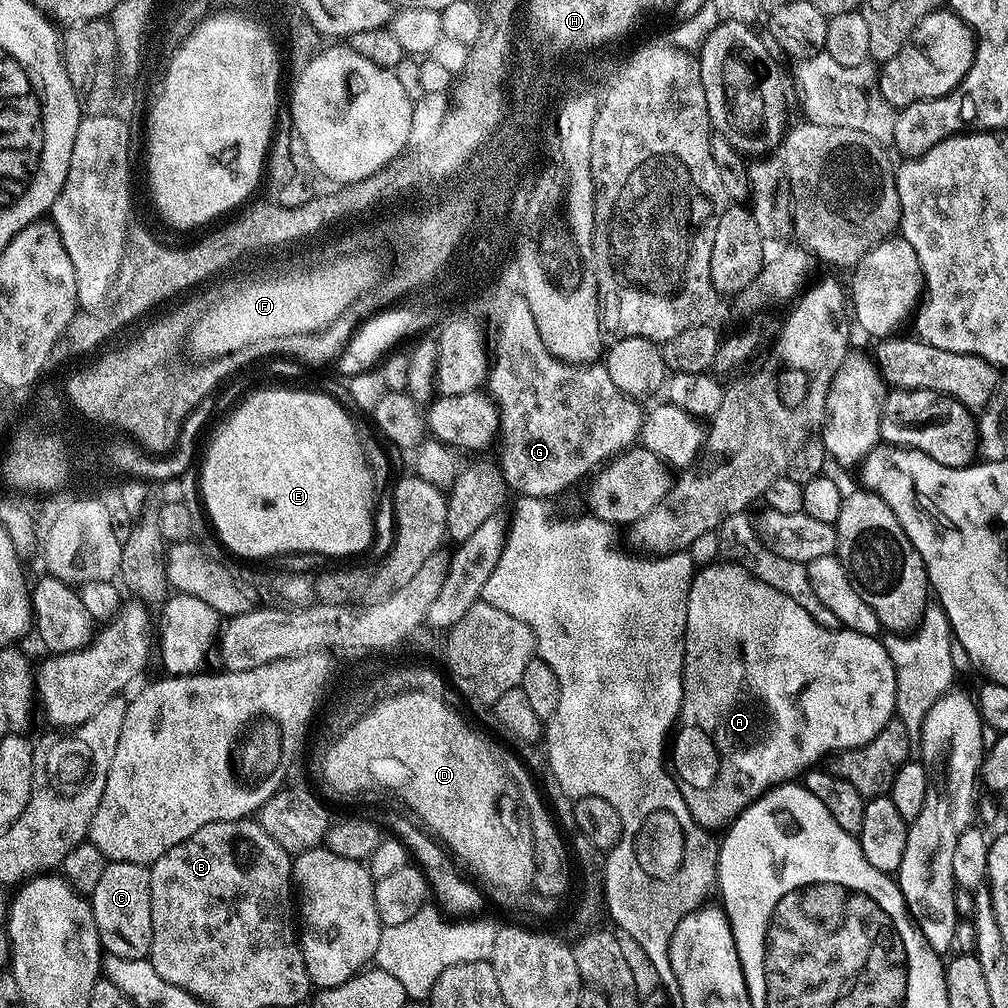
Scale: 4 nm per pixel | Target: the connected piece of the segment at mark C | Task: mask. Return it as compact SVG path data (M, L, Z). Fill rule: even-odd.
M117 860L105 867L98 886L90 894L92 916L96 919L96 928L100 931L100 940L104 943L108 956L117 956L119 960L143 960L152 950L152 895L150 894L151 871L145 865L131 864Z

